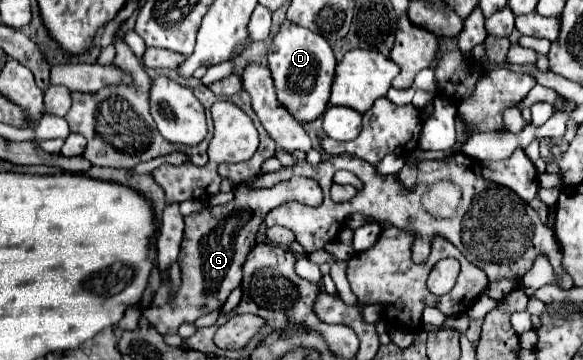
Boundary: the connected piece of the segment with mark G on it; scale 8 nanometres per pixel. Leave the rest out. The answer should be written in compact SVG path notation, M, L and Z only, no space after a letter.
M242 183L236 187L236 197L232 203L210 207L184 217L186 229L178 255L182 285L176 297L170 301L170 283L162 283L154 303L144 311L144 317L162 335L176 335L182 323L194 323L198 317L218 311L228 295L240 285L242 263L254 247L258 227L270 209L274 209L274 193L268 193L268 189L250 189L246 183Z

